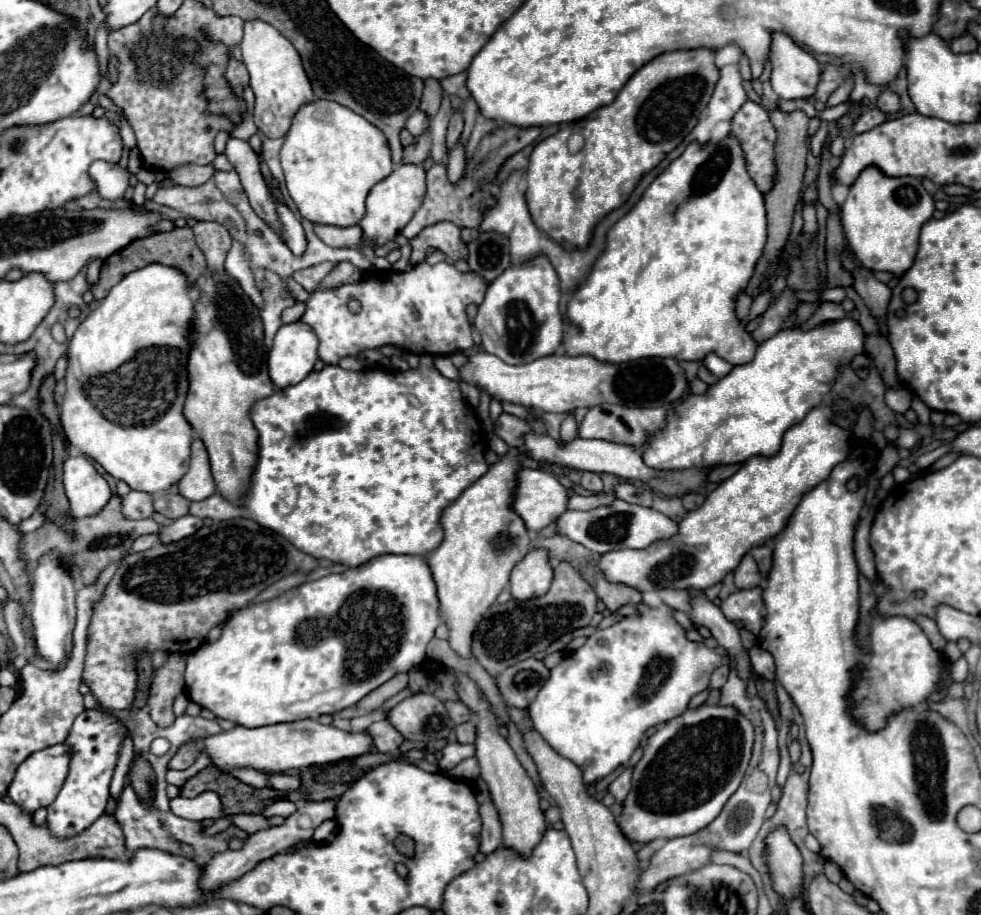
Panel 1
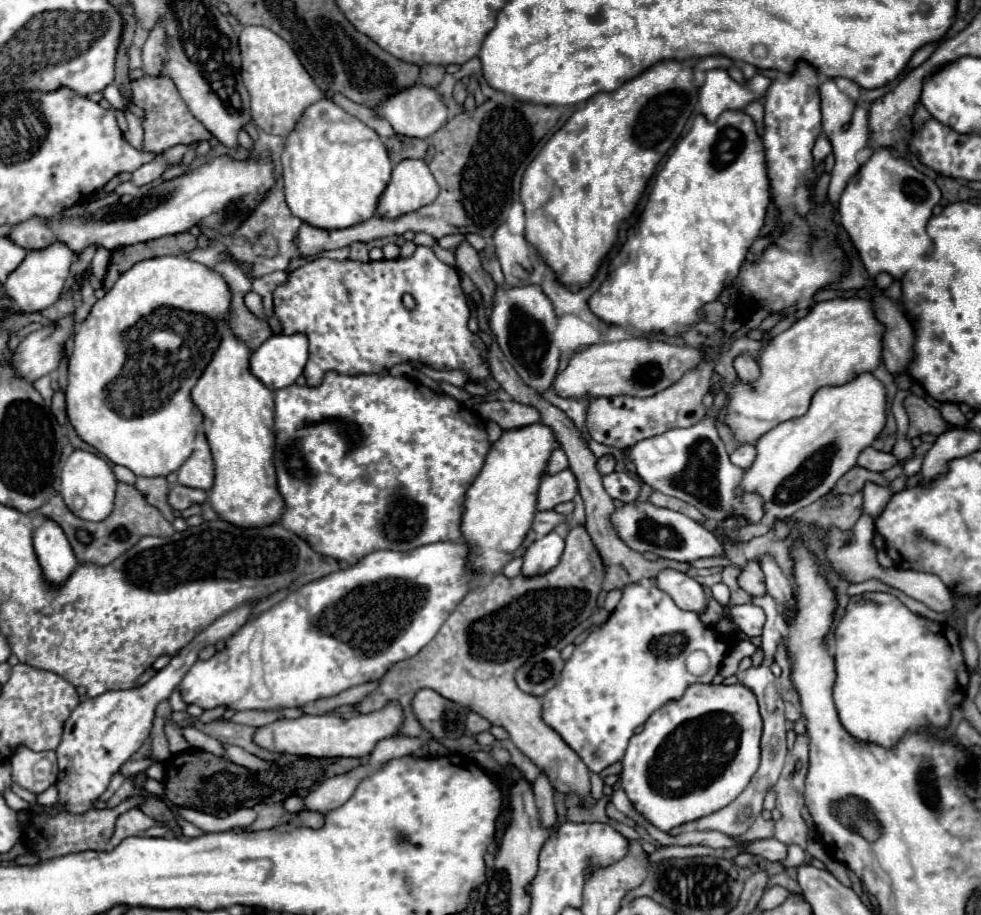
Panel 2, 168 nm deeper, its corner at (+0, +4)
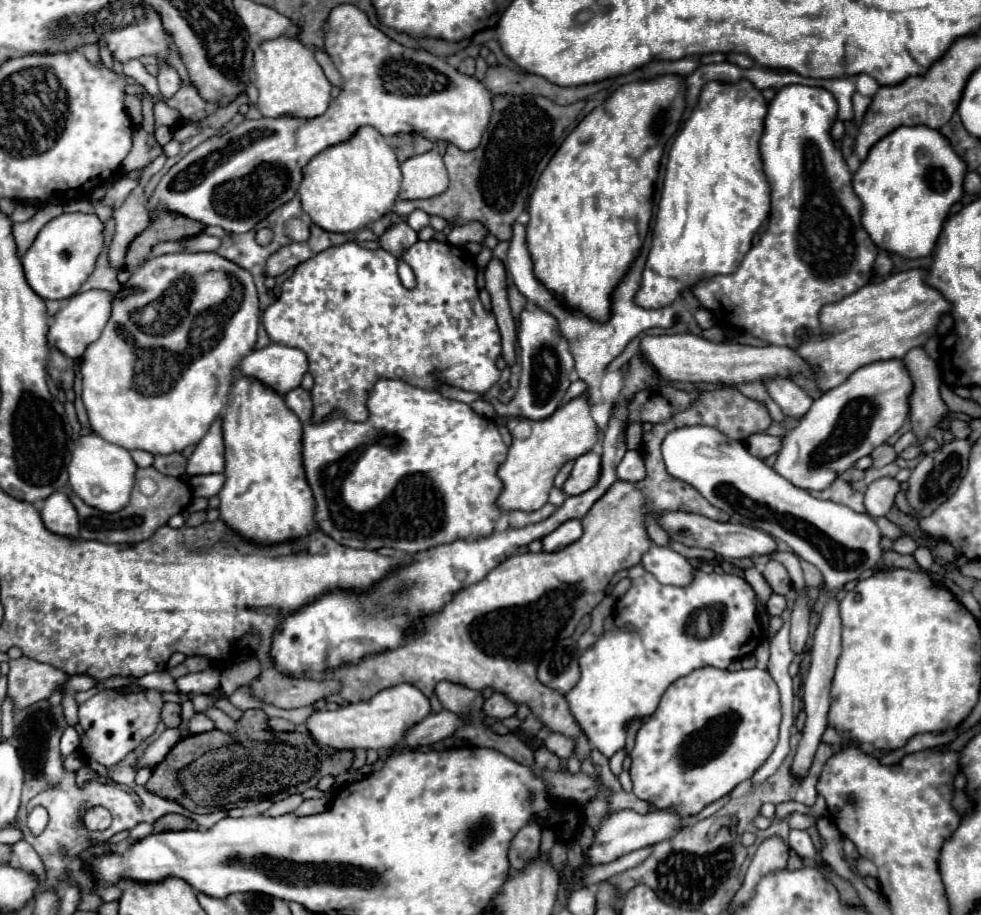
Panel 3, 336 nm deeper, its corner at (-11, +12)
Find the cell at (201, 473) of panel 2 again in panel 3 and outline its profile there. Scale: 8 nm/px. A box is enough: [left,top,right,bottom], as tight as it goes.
[186,419,224,475]

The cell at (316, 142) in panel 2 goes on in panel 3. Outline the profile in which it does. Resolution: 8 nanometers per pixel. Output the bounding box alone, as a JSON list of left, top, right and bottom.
[298,127,400,233]

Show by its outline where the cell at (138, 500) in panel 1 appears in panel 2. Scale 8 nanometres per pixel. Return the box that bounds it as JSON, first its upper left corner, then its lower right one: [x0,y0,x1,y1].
[135,477,175,521]

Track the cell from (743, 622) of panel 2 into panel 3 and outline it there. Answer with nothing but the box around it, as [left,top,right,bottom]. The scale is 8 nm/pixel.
[768,595,786,615]

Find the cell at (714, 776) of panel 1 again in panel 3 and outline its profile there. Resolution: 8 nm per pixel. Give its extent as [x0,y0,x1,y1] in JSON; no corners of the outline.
[630,669,780,817]

